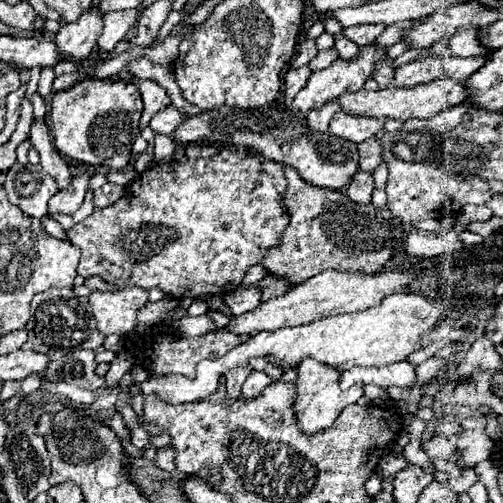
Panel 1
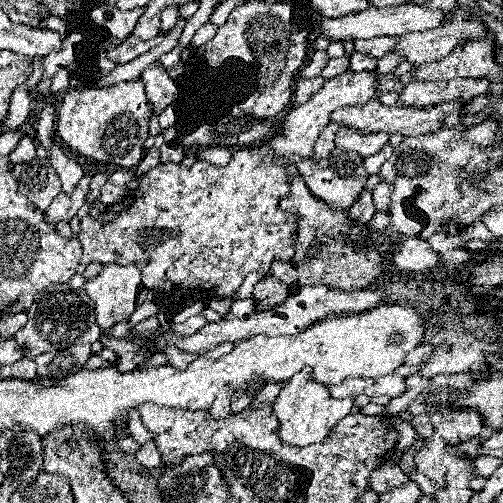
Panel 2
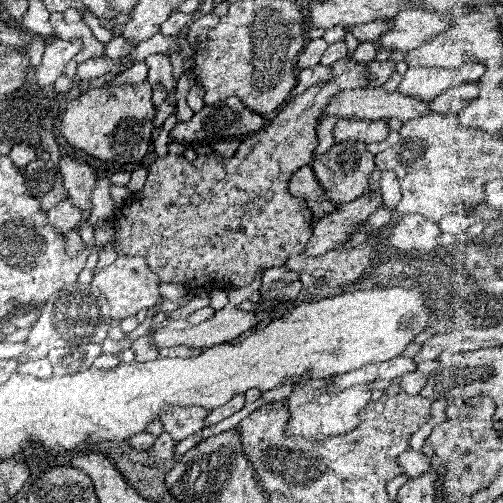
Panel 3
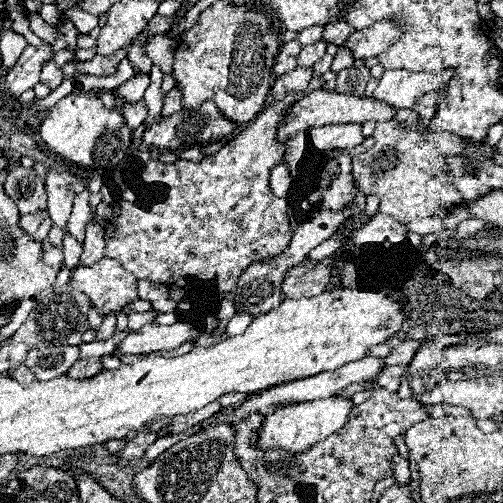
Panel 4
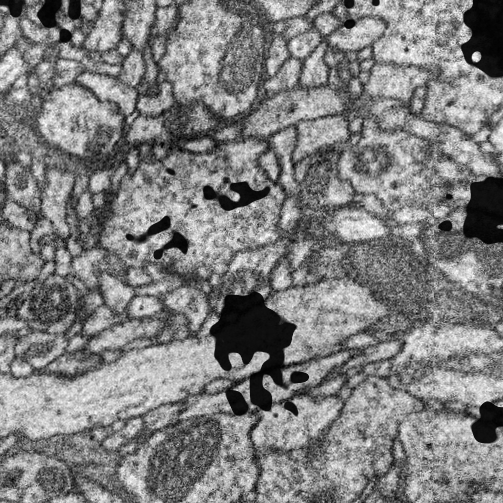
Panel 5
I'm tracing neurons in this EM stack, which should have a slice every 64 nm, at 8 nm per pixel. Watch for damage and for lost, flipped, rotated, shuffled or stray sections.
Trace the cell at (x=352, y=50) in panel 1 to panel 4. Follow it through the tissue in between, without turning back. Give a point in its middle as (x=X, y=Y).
(x=343, y=60)

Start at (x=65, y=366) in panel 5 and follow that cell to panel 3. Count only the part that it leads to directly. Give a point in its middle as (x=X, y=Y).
(x=107, y=362)

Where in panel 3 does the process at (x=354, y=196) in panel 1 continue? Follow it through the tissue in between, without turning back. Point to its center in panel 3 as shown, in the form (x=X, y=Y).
(x=331, y=231)

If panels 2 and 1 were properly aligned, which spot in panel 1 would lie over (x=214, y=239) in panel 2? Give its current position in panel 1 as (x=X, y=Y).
(x=211, y=237)

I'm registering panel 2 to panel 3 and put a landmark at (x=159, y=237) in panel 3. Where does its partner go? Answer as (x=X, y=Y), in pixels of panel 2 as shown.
(x=149, y=243)

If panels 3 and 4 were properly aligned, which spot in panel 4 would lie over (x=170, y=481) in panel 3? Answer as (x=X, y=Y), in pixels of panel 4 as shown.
(x=151, y=483)

